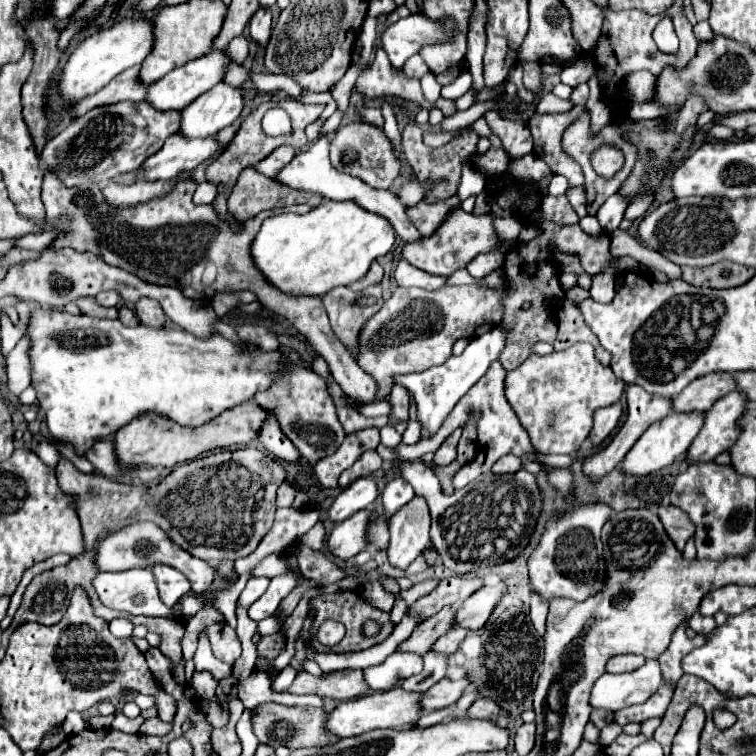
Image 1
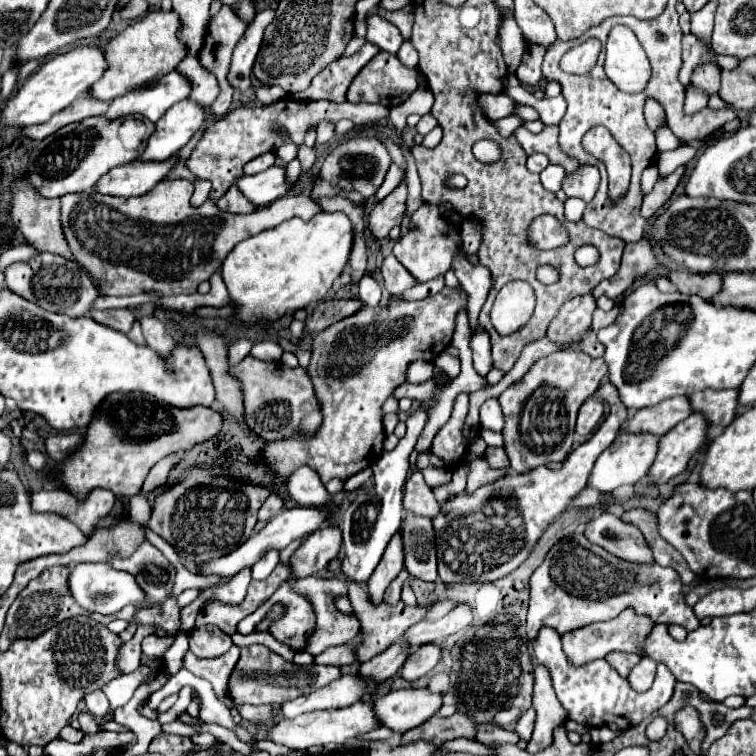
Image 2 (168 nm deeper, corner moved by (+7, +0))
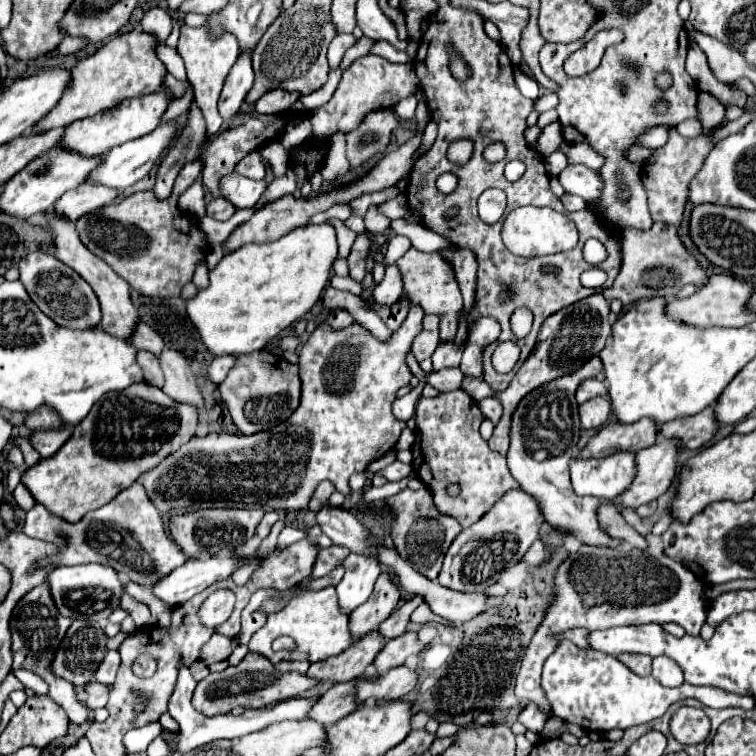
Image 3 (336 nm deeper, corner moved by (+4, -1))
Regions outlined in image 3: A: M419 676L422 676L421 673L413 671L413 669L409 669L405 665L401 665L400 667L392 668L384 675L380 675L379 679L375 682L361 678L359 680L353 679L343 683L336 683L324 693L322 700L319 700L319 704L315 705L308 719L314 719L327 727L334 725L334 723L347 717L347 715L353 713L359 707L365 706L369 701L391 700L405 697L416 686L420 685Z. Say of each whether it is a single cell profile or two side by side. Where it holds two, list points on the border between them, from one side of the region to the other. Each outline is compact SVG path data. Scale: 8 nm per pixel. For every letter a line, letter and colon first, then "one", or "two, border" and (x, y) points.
A: two, border (359, 680), (355, 686), (356, 696), (366, 702)

